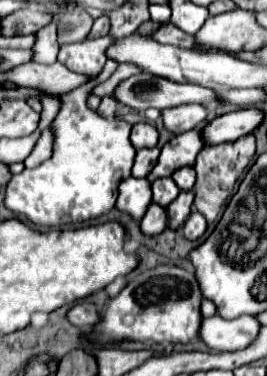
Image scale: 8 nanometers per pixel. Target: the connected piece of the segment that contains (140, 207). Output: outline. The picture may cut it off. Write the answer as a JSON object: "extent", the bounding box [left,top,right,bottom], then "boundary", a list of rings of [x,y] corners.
{"extent":[116,178,152,218],"boundary":[[[126,178],[120,182],[120,194],[118,194],[118,202],[116,208],[134,216],[134,218],[142,218],[148,204],[152,202],[152,190],[150,190],[150,182],[146,178]]]}

